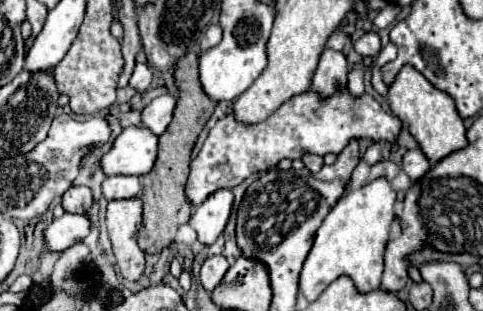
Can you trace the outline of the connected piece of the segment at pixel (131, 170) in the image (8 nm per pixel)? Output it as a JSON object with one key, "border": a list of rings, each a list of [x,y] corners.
{"border":[[[144,125],[126,127],[102,157],[106,175],[146,175],[152,171],[158,155],[158,135]]]}

